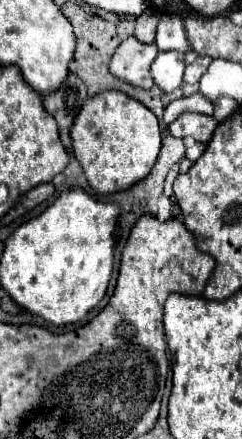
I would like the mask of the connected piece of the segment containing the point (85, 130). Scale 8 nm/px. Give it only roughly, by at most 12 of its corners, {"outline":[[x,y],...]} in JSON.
{"outline":[[91,96],[71,126],[97,194],[143,180],[161,130],[139,100]]}

